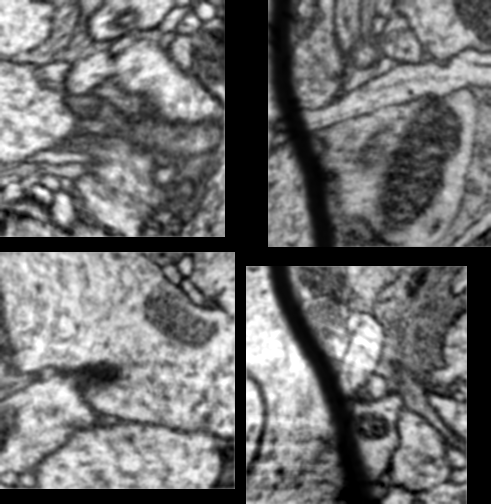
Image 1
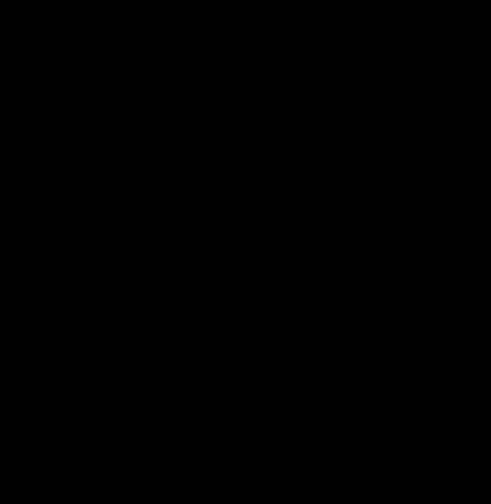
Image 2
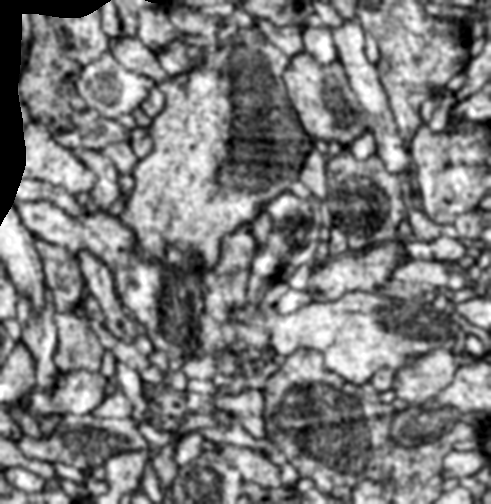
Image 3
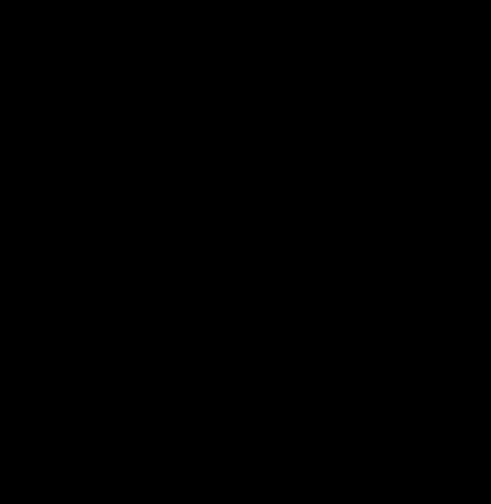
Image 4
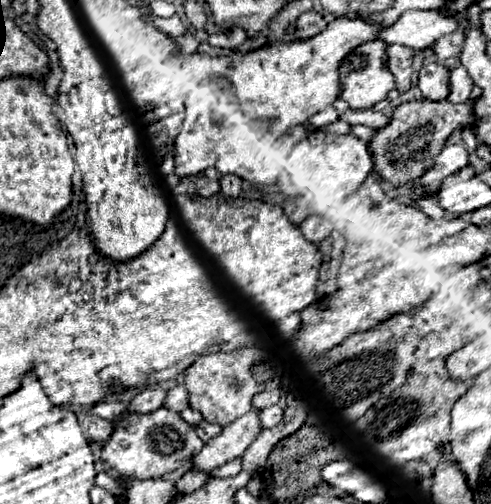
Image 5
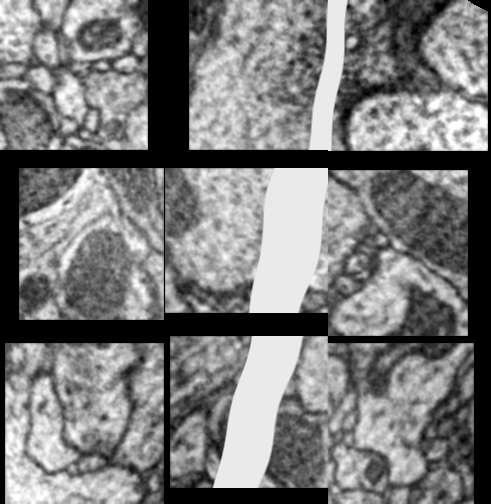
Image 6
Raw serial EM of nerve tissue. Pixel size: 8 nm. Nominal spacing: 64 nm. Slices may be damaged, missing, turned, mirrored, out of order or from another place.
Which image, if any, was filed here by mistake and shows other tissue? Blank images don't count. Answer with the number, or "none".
3

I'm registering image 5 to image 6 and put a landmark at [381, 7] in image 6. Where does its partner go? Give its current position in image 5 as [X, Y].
[20, 272]

